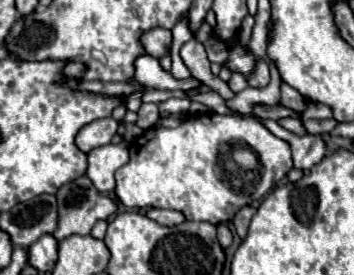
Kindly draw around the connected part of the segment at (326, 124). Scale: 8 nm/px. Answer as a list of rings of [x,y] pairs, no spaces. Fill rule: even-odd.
[[[304,120],[302,122],[306,132],[310,134],[326,134],[326,132],[332,132],[336,128],[336,120]]]

